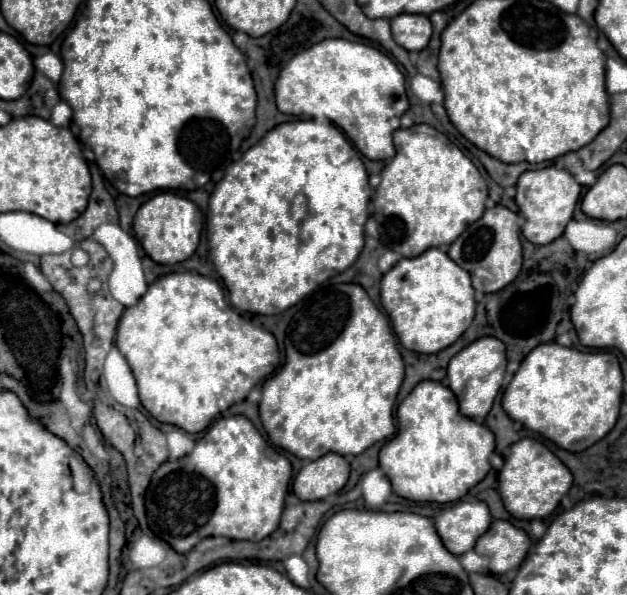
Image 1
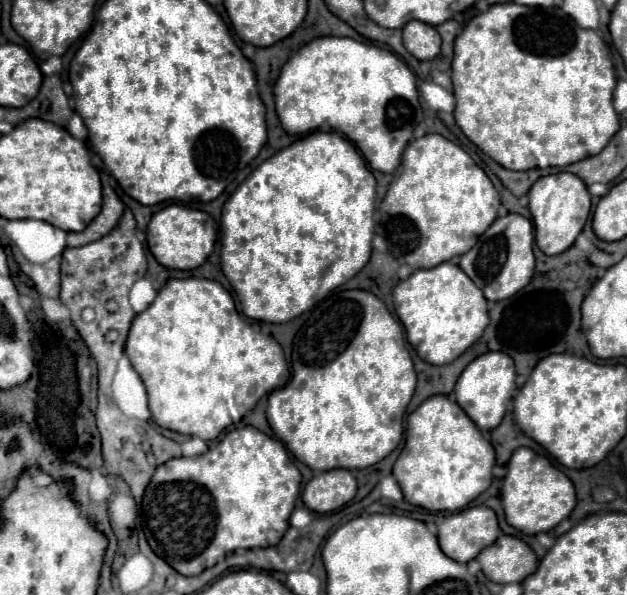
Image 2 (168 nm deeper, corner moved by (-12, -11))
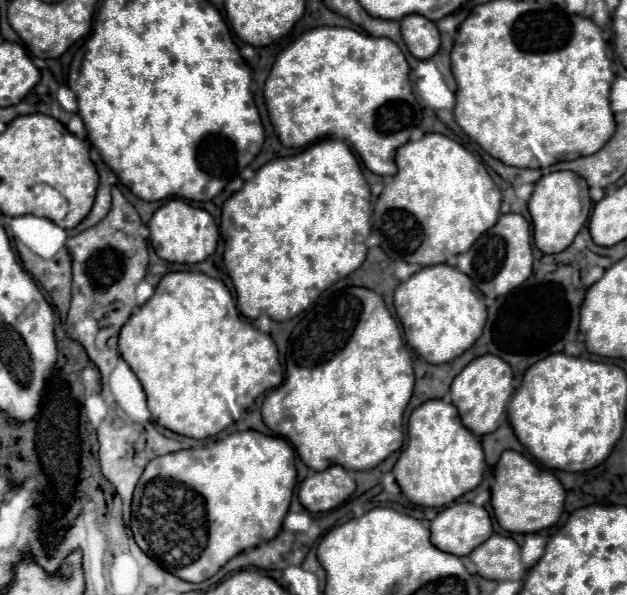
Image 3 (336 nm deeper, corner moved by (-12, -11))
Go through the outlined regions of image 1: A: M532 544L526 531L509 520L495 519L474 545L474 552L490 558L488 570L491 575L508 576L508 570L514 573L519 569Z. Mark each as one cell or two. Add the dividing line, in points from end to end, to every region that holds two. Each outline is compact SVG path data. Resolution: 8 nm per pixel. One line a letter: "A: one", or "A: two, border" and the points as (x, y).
A: one

